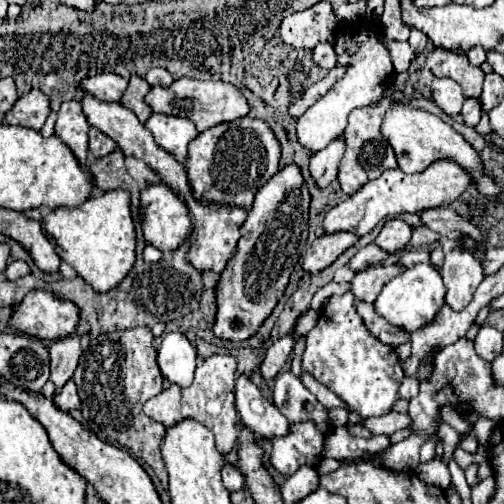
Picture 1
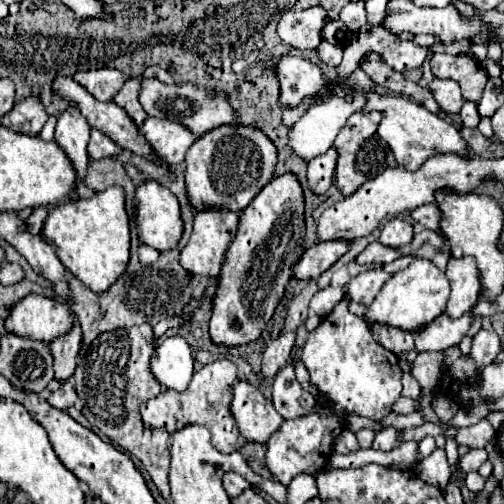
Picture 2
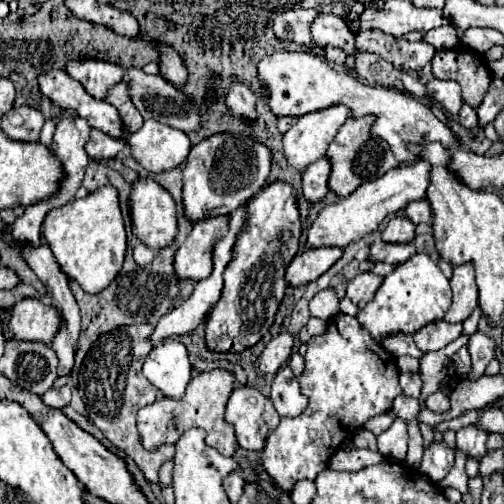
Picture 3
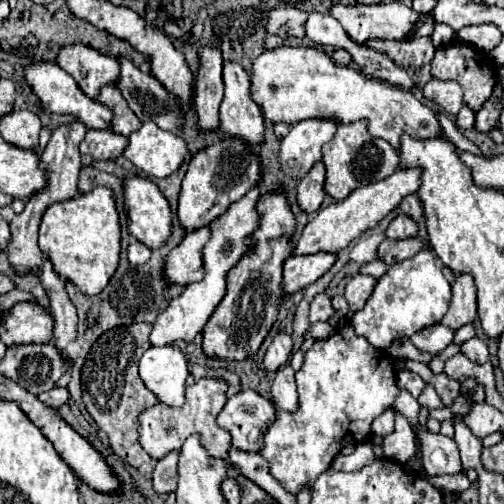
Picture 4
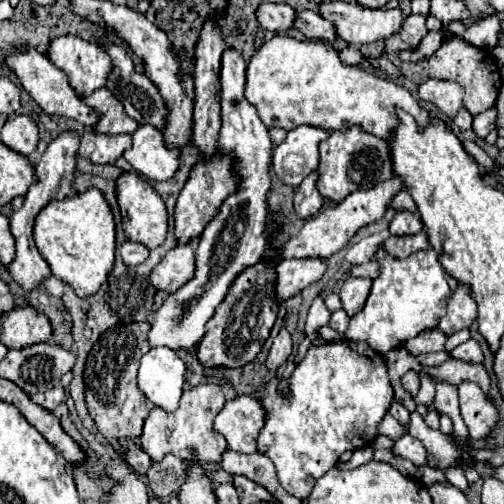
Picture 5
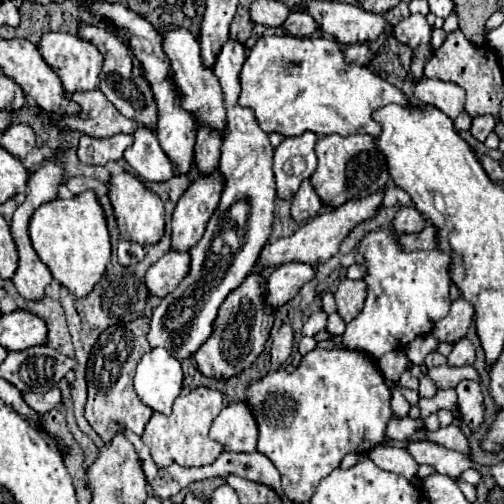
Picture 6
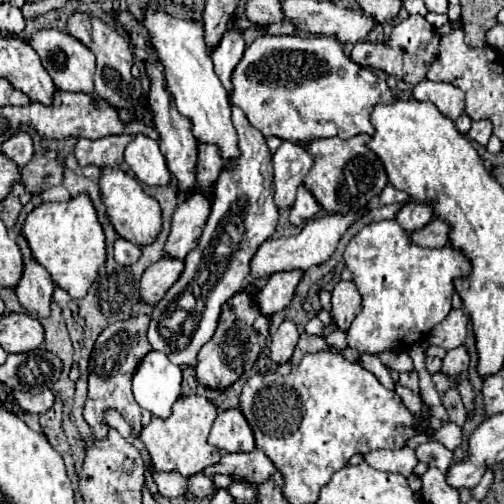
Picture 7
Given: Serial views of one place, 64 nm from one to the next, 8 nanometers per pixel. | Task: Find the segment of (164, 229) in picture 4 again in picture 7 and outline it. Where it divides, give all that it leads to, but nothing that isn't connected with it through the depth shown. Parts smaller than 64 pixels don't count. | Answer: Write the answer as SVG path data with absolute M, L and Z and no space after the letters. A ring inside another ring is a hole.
M104 168L98 184L100 184L100 194L102 194L102 200L106 206L106 216L112 224L112 228L116 230L116 234L138 246L152 244L162 228L162 216L160 216L158 202L154 198L150 198L148 194L144 194L140 182L122 170Z

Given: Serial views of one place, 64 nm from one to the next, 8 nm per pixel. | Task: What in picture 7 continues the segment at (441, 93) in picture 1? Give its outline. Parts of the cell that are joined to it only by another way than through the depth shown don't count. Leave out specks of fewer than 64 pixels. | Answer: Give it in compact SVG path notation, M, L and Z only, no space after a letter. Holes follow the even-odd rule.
M422 80L414 88L412 96L420 102L432 102L450 120L456 120L464 112L464 92L446 82Z

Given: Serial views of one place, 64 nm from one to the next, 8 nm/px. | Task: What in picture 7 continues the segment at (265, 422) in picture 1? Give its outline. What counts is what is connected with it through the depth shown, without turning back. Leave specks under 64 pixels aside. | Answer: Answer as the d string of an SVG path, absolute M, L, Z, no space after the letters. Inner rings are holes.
M238 408L218 414L208 444L216 446L220 452L252 452L256 448L254 434Z

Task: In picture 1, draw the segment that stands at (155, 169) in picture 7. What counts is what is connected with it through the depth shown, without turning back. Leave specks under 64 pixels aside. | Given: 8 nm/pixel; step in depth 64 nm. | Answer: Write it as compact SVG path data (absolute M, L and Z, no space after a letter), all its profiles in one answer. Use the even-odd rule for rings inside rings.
M152 114L144 126L152 132L160 148L164 148L168 154L172 154L178 162L184 164L188 154L188 144L198 136L190 120L178 116Z

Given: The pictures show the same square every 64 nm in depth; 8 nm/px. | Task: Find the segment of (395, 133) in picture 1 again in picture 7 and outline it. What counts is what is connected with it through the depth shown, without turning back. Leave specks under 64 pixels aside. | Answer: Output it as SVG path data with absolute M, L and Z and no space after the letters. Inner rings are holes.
M258 36L250 46L246 46L236 72L232 72L232 96L230 102L236 104L248 118L248 122L264 134L264 138L276 136L294 144L318 140L318 138L352 138L356 134L372 134L370 114L376 104L390 104L394 96L384 78L376 76L370 68L354 64L344 52L336 38L328 36Z

